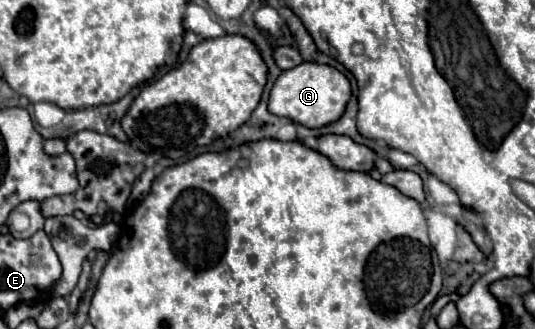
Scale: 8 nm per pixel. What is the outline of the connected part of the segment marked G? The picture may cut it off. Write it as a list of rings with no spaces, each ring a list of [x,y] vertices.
[[[301,62],[299,66],[281,72],[281,76],[275,80],[271,88],[267,106],[269,106],[269,112],[275,116],[285,116],[295,124],[301,124],[307,128],[321,128],[325,124],[339,120],[349,98],[351,98],[351,84],[345,78],[345,74],[325,64]]]

